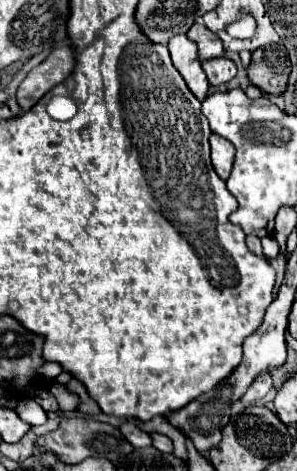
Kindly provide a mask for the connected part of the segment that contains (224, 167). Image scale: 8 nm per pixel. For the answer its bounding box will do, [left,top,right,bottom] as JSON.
[210,134,236,180]

